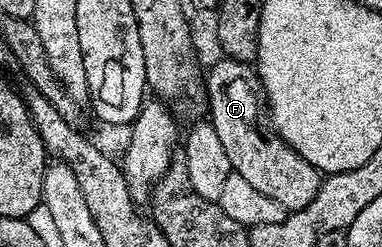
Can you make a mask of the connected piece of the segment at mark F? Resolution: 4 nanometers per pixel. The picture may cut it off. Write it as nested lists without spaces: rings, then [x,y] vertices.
[[[222,58],[219,61],[219,64],[212,65],[205,73],[204,104],[210,107],[208,122],[216,130],[220,143],[224,145],[224,154],[228,154],[232,171],[240,174],[240,178],[245,178],[255,190],[260,190],[260,194],[280,202],[280,206],[284,206],[287,213],[308,206],[308,202],[316,198],[318,187],[322,185],[323,173],[304,158],[300,158],[300,154],[296,154],[296,150],[285,144],[274,131],[274,125],[270,123],[267,109],[264,107],[262,81],[258,79],[257,71],[250,64],[241,64],[229,58]]]

